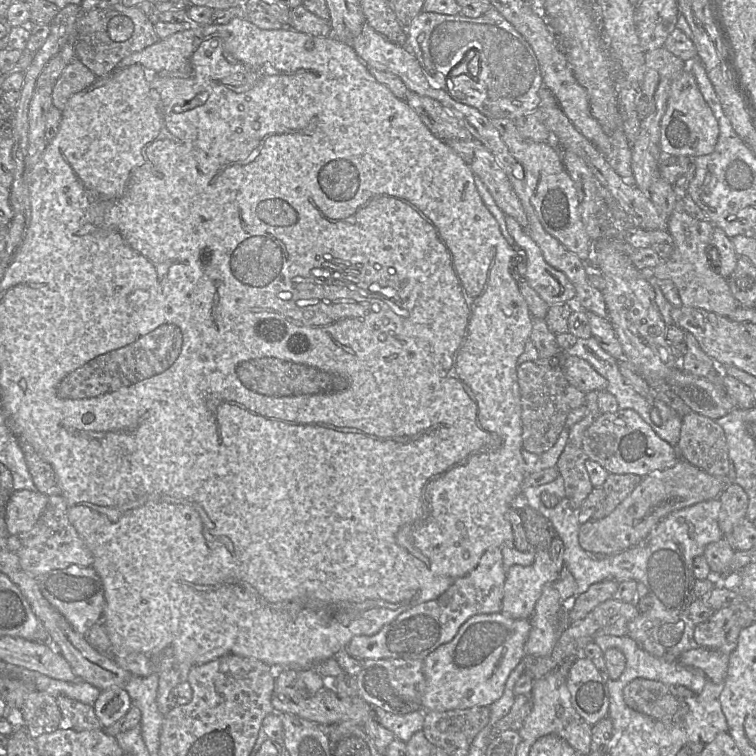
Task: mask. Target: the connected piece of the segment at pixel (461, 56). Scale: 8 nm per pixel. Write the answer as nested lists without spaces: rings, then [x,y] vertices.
[[[490,7],[477,18],[464,15],[444,15],[433,12],[420,12],[411,24],[405,27],[406,47],[414,54],[427,78],[440,89],[445,90],[457,102],[469,105],[479,110],[488,119],[507,118],[515,120],[518,117],[537,110],[540,104],[539,91],[543,87],[543,79],[537,57],[528,41],[507,21],[494,7]]]

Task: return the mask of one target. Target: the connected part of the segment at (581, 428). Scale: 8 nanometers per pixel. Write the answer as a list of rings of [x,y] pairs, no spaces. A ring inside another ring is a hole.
[[[599,392],[586,393],[587,413],[570,428],[566,446],[556,464],[564,479],[566,496],[574,509],[580,508],[594,488],[585,465],[588,456],[583,449],[582,439],[586,429],[602,414],[598,407]]]

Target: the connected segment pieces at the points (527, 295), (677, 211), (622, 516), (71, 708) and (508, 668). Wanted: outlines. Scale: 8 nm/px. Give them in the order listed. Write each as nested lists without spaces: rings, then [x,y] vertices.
[[[512,243],[510,246],[515,251],[517,260],[517,272],[514,272],[510,263],[510,273],[518,285],[520,293],[524,297],[532,317],[544,319],[547,315],[547,311],[550,305],[548,305],[527,283],[525,278],[526,253],[516,243]]]
[[[680,198],[667,220],[667,230],[674,240],[674,250],[670,258],[661,260],[653,268],[654,278],[659,281],[673,281],[684,306],[701,308],[728,317],[740,304],[733,296],[727,279],[715,271],[715,263],[710,259],[708,246],[714,227],[709,220],[697,220],[690,216]]]
[[[679,458],[672,466],[649,473],[642,477],[639,485],[606,517],[600,520],[589,520],[579,529],[579,544],[587,553],[602,553],[607,556],[617,554],[643,543],[656,525],[670,513],[696,503],[718,499],[722,491],[730,484],[727,476],[714,476]]]
[[[58,696],[56,701],[65,725],[76,731],[104,730],[92,706],[66,696]]]
[[[501,612],[469,618],[450,642],[440,645],[425,658],[422,710],[489,707],[499,700],[510,673],[525,655],[524,645],[530,629],[530,620],[512,619]]]

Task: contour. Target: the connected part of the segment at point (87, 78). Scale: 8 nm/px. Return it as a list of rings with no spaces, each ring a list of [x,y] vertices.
[[[74,59],[65,67],[53,86],[53,106],[62,111],[72,95],[87,88],[96,79],[96,75],[79,59]]]

